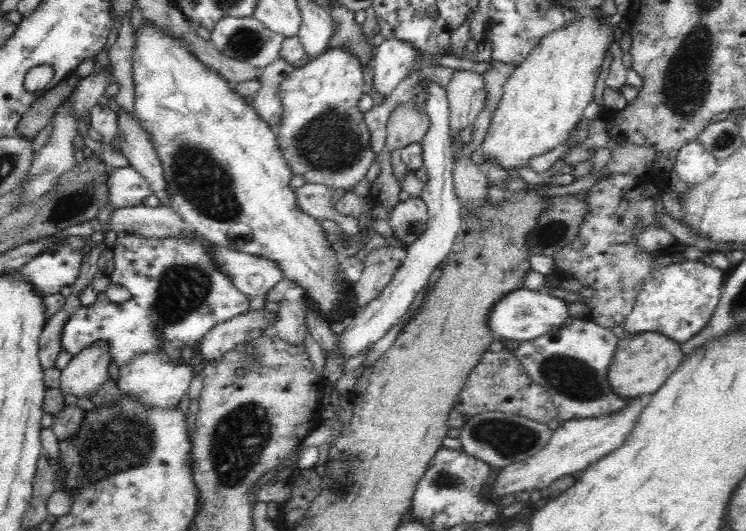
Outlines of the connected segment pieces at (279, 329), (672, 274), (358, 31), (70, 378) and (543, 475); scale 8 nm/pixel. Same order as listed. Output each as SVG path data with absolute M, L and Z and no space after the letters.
M305 298L302 307L296 303L288 302L286 299L279 302L279 310L274 324L270 327L271 335L276 335L282 341L288 344L302 344L306 338L306 323L304 323L304 314L307 304Z
M685 260L655 270L638 291L621 334L660 333L678 343L698 334L710 320L723 290L724 272L708 262Z
M332 7L330 10L332 21L334 22L334 35L328 41L328 49L336 46L345 46L355 54L361 64L366 64L375 54L375 48L372 45L363 42L364 36L362 28L354 22L354 13L342 7Z
M100 341L90 345L73 356L61 372L60 394L91 400L109 380L110 364L106 343Z
M635 397L627 400L624 408L620 408L616 412L608 412L608 414L594 418L559 421L558 428L553 431L546 446L524 462L505 466L496 476L496 482L488 493L494 500L522 490L527 490L530 493L532 490L546 488L553 480L573 475L578 470L585 471L609 452L620 448L628 440L628 436L636 428L636 421L643 413L644 407L641 398Z

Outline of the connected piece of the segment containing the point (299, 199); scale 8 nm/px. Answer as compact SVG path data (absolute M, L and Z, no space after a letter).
M305 183L295 189L296 202L300 209L312 218L338 222L338 211L332 197L335 189L328 188L325 184Z

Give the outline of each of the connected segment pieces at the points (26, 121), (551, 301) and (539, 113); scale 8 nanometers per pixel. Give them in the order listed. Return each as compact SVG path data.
M72 68L54 88L40 95L30 108L24 113L19 120L16 132L28 140L33 140L34 136L50 123L50 118L56 108L68 98L72 88L76 86L79 78L77 68Z
M520 286L492 304L490 312L486 314L486 325L492 335L498 335L498 338L522 342L538 338L552 328L556 329L568 318L568 303L564 299L552 297L546 291L528 290Z
M594 10L582 12L582 18L568 28L548 33L526 60L513 69L503 86L503 95L494 110L486 136L480 144L483 164L488 168L492 161L505 170L519 170L530 167L534 157L550 152L558 144L566 140L569 132L582 117L584 109L593 100L596 81L600 74L600 65L604 60L604 52L612 40L612 28L606 20L596 21Z

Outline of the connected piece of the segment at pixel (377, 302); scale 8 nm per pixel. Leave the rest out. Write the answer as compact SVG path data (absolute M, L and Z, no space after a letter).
M430 82L429 97L425 102L425 110L430 115L430 128L421 140L424 168L428 172L428 180L424 183L421 199L427 206L427 224L423 233L408 247L405 261L400 265L386 288L373 298L366 306L361 307L349 318L344 330L336 336L336 344L332 350L323 352L328 361L346 361L369 349L397 324L401 323L410 311L413 300L428 286L430 276L452 250L455 238L461 227L461 206L454 193L452 181L452 149L448 137L448 99L446 91L436 83Z

